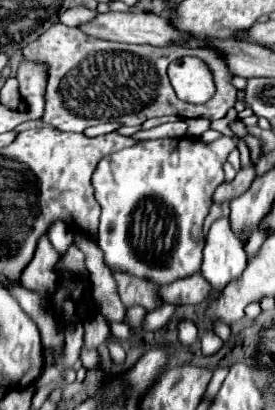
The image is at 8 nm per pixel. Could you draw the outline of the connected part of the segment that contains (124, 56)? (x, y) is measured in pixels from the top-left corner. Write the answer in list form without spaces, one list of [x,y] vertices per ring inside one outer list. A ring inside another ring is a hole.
[[[63,23],[51,25],[39,39],[23,49],[23,55],[31,63],[47,65],[45,87],[45,113],[43,123],[61,131],[81,133],[91,125],[119,121],[123,125],[141,125],[151,117],[175,115],[175,117],[205,117],[221,119],[235,105],[235,87],[231,87],[231,73],[223,65],[223,59],[209,49],[189,49],[189,55],[199,57],[211,69],[215,81],[215,95],[201,105],[179,101],[169,85],[167,65],[179,57],[185,57],[185,49],[151,49],[149,45],[127,45],[99,37],[85,35],[81,29],[67,27]]]

